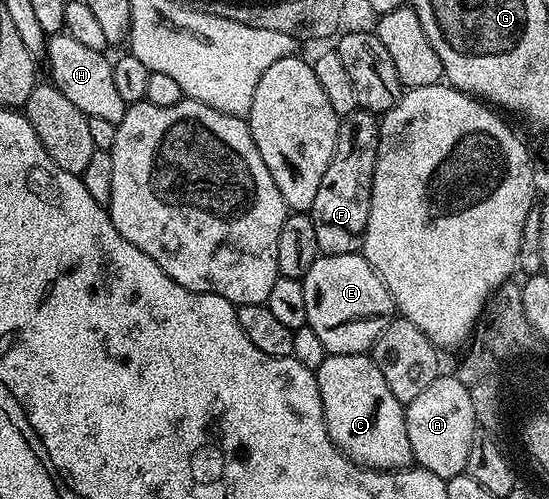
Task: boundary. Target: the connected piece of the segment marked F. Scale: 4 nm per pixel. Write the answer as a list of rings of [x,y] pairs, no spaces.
[[[357,109],[340,118],[333,161],[329,161],[325,177],[321,177],[321,186],[309,212],[313,233],[317,233],[317,245],[324,255],[354,255],[362,248],[369,221],[378,144],[379,119],[372,112]]]

